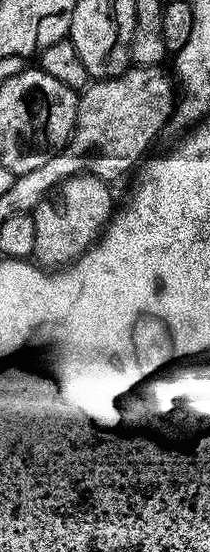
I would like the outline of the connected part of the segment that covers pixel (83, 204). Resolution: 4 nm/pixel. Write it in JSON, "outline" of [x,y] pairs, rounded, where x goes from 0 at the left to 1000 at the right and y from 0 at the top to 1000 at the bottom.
{"outline":[[[357,317],[352,322],[319,324],[271,341],[252,357],[224,357],[152,384],[171,411],[157,467],[205,486],[290,487],[414,462],[433,447],[486,431],[505,406],[552,380],[543,353],[524,346],[538,346],[529,333],[452,317]]]}

